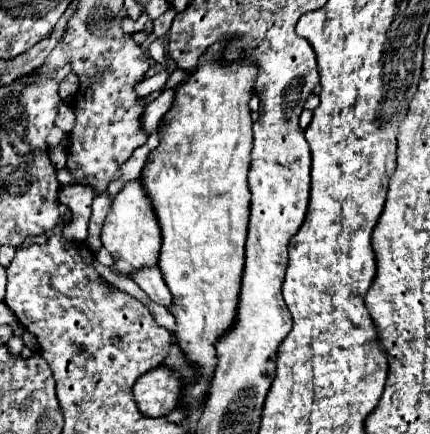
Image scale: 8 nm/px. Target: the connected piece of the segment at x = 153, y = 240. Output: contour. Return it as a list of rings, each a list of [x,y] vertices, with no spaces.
[[[139,179],[125,183],[121,193],[113,199],[111,213],[105,219],[105,225],[101,231],[101,243],[113,255],[113,269],[121,275],[131,277],[139,269],[157,265],[157,257],[159,257],[159,249],[161,249],[159,225],[155,221],[153,207],[151,207]]]

